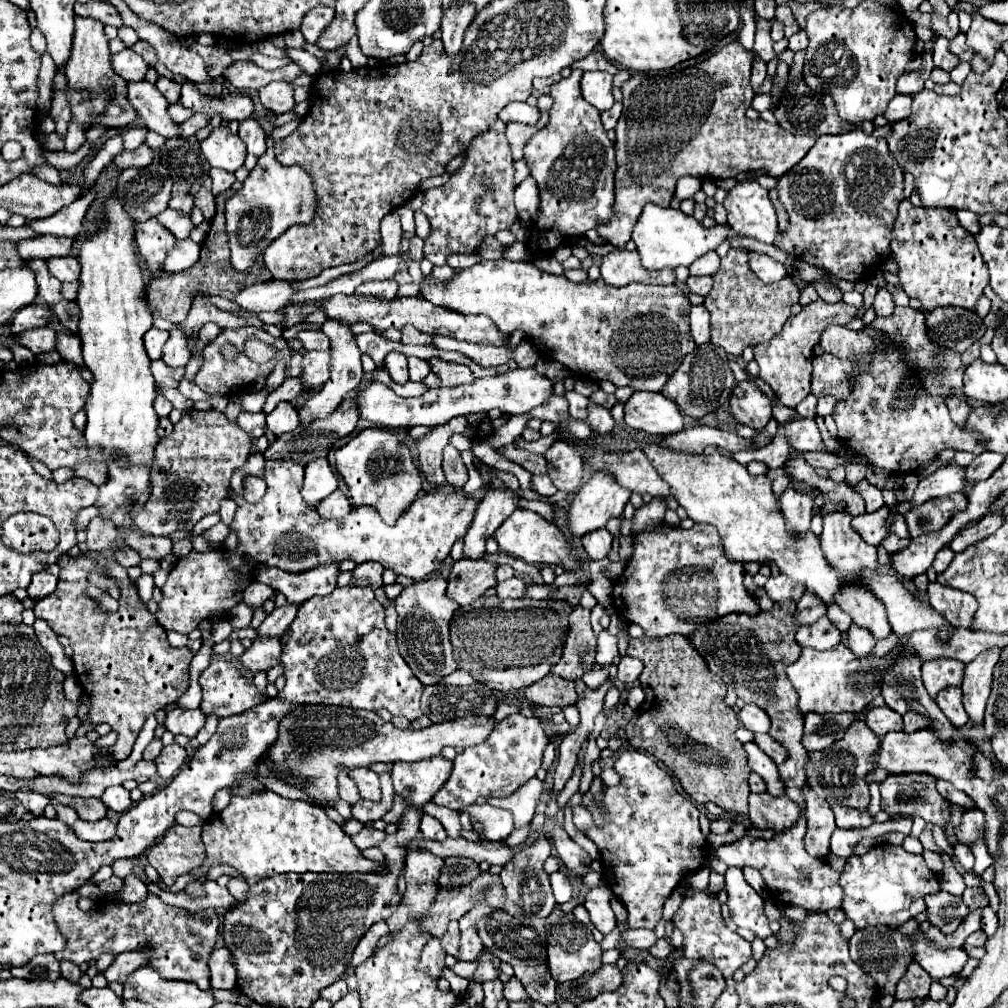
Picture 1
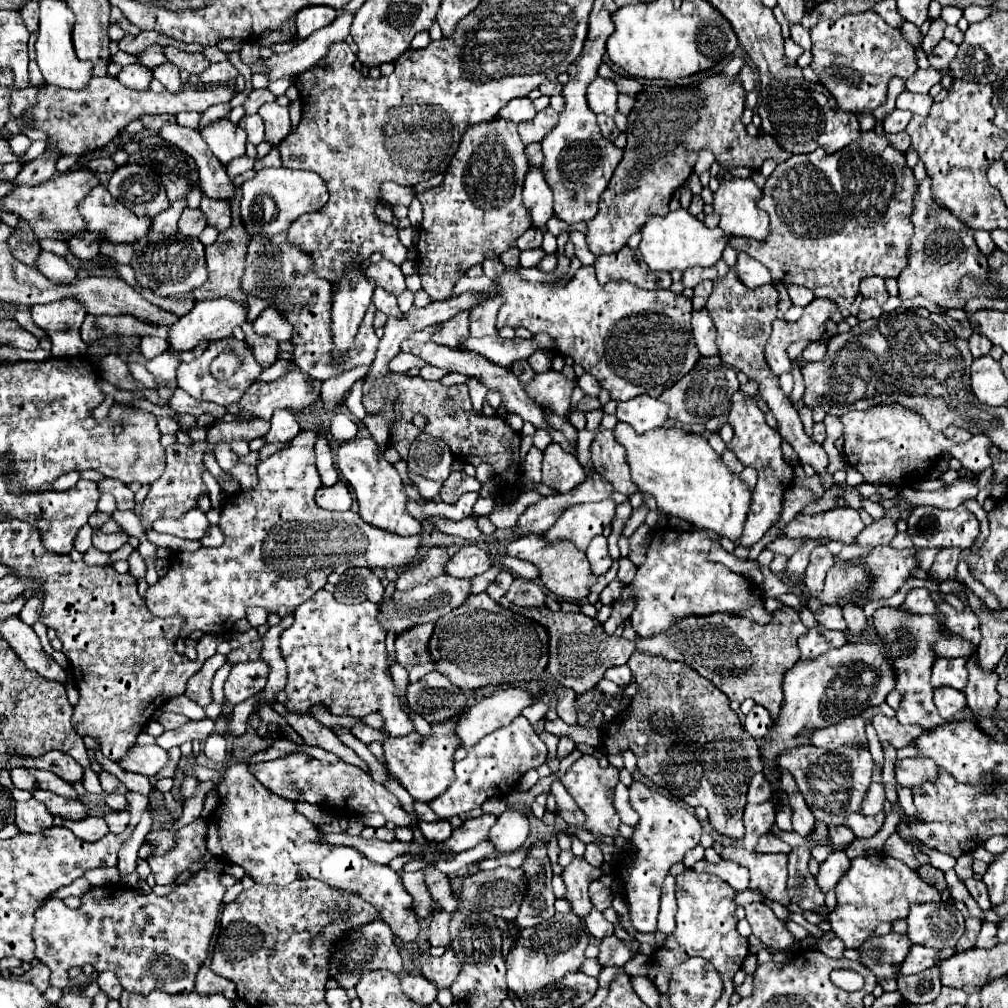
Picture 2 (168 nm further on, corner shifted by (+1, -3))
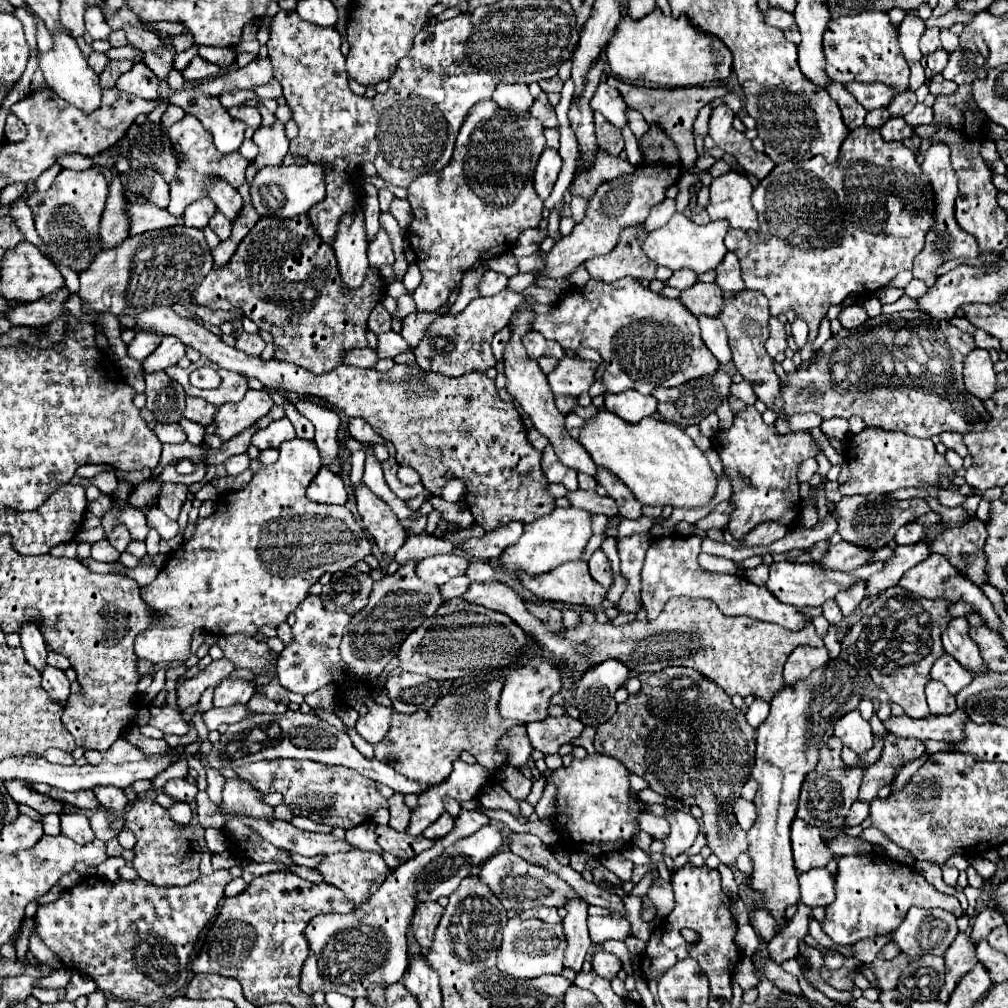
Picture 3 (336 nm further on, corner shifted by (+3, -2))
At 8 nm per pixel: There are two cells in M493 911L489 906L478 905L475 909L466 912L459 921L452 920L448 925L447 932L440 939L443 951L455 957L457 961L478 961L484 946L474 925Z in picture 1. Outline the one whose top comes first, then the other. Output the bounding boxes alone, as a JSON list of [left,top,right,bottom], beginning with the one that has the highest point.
[[455,905,494,962],[440,920,460,957]]

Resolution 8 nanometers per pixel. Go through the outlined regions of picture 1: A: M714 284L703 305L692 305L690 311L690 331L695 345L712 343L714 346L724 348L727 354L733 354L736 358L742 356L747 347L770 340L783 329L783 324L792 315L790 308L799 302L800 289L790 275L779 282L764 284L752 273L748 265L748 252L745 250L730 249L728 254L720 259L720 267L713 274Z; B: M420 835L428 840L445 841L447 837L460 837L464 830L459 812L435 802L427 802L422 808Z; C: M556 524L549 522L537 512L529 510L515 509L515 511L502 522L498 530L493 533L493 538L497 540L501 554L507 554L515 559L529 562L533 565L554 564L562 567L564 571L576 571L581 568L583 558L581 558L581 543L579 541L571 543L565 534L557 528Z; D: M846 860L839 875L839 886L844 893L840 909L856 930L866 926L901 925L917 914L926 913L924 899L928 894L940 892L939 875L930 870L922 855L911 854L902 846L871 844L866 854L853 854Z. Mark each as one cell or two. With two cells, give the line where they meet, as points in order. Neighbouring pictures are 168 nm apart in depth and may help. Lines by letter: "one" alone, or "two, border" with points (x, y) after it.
A: two, border (704, 304), (709, 315), (710, 342)
B: two, border (422, 813), (427, 812), (434, 817), (445, 828), (448, 836)
C: one
D: one

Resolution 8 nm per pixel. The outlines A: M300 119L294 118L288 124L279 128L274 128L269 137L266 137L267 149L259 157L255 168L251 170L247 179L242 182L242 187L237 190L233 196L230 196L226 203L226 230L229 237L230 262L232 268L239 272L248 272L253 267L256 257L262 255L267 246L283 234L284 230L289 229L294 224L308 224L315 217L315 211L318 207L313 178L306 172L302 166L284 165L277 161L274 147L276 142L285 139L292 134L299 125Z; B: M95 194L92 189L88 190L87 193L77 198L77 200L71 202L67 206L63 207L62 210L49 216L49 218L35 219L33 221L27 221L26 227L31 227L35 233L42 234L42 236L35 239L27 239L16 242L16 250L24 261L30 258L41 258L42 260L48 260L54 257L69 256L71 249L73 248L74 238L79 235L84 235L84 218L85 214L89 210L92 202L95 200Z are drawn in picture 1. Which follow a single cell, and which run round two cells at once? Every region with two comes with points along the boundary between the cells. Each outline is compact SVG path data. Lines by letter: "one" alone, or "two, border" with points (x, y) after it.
A: one
B: two, border (42, 235), (62, 235), (73, 239)

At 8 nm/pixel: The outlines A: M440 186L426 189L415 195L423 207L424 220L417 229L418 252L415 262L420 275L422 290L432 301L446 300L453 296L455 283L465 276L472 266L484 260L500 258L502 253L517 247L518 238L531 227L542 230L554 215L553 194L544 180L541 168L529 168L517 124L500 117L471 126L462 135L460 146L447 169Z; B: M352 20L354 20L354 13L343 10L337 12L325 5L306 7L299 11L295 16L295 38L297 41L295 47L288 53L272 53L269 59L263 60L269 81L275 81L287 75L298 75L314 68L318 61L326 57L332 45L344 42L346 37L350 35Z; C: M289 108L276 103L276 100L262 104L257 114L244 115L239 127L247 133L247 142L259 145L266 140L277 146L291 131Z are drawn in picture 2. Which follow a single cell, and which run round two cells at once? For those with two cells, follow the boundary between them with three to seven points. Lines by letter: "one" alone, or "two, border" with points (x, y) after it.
A: two, border (529, 168), (523, 180), (521, 200), (522, 205), (530, 215), (533, 226)
B: two, border (339, 12), (325, 26), (314, 30), (305, 38), (296, 40)
C: two, border (256, 114), (264, 125), (265, 139)

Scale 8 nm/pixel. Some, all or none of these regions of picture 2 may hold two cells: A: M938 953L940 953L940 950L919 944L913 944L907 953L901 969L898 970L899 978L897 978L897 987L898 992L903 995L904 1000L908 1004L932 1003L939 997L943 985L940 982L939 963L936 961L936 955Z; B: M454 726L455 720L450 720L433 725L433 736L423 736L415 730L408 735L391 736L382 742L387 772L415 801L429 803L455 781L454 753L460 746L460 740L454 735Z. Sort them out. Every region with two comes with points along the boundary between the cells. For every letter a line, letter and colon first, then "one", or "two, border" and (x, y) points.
A: two, border (938, 966), (930, 966), (919, 972), (899, 976)
B: one

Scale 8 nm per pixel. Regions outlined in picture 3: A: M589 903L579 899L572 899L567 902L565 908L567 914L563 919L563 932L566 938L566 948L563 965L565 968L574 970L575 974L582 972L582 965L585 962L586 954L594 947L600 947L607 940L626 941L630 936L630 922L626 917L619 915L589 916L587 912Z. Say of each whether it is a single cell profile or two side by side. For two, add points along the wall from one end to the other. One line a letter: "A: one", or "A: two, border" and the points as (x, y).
A: two, border (588, 915), (586, 926), (589, 938), (594, 946)

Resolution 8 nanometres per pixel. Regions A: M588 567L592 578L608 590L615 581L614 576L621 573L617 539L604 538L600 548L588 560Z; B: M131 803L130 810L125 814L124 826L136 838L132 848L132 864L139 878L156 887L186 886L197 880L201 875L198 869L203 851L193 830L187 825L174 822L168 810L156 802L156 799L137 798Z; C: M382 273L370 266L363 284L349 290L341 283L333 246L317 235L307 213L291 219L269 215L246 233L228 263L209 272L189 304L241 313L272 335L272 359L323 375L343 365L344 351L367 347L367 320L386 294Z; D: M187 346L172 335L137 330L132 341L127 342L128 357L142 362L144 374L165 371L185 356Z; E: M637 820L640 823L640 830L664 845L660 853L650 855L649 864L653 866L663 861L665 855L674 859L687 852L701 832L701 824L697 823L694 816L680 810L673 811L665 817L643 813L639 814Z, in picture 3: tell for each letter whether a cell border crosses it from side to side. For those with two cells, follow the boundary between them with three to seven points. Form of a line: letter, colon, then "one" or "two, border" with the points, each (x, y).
A: two, border (599, 548), (609, 561), (614, 575)
B: one
C: one
D: two, border (162, 336), (155, 350), (141, 361)
E: two, border (665, 816), (668, 823), (668, 834), (660, 840)

